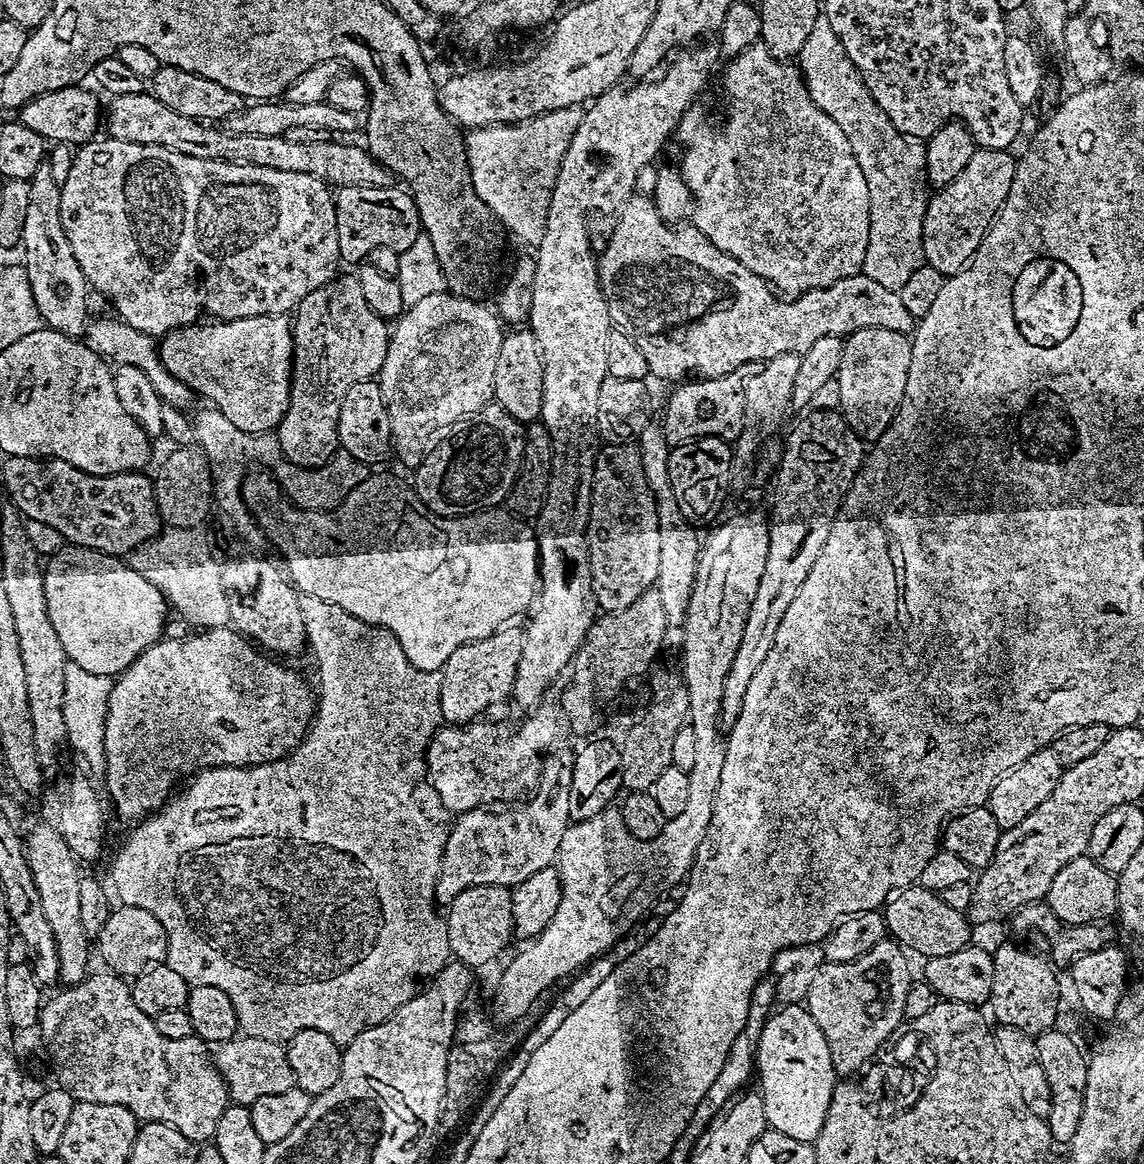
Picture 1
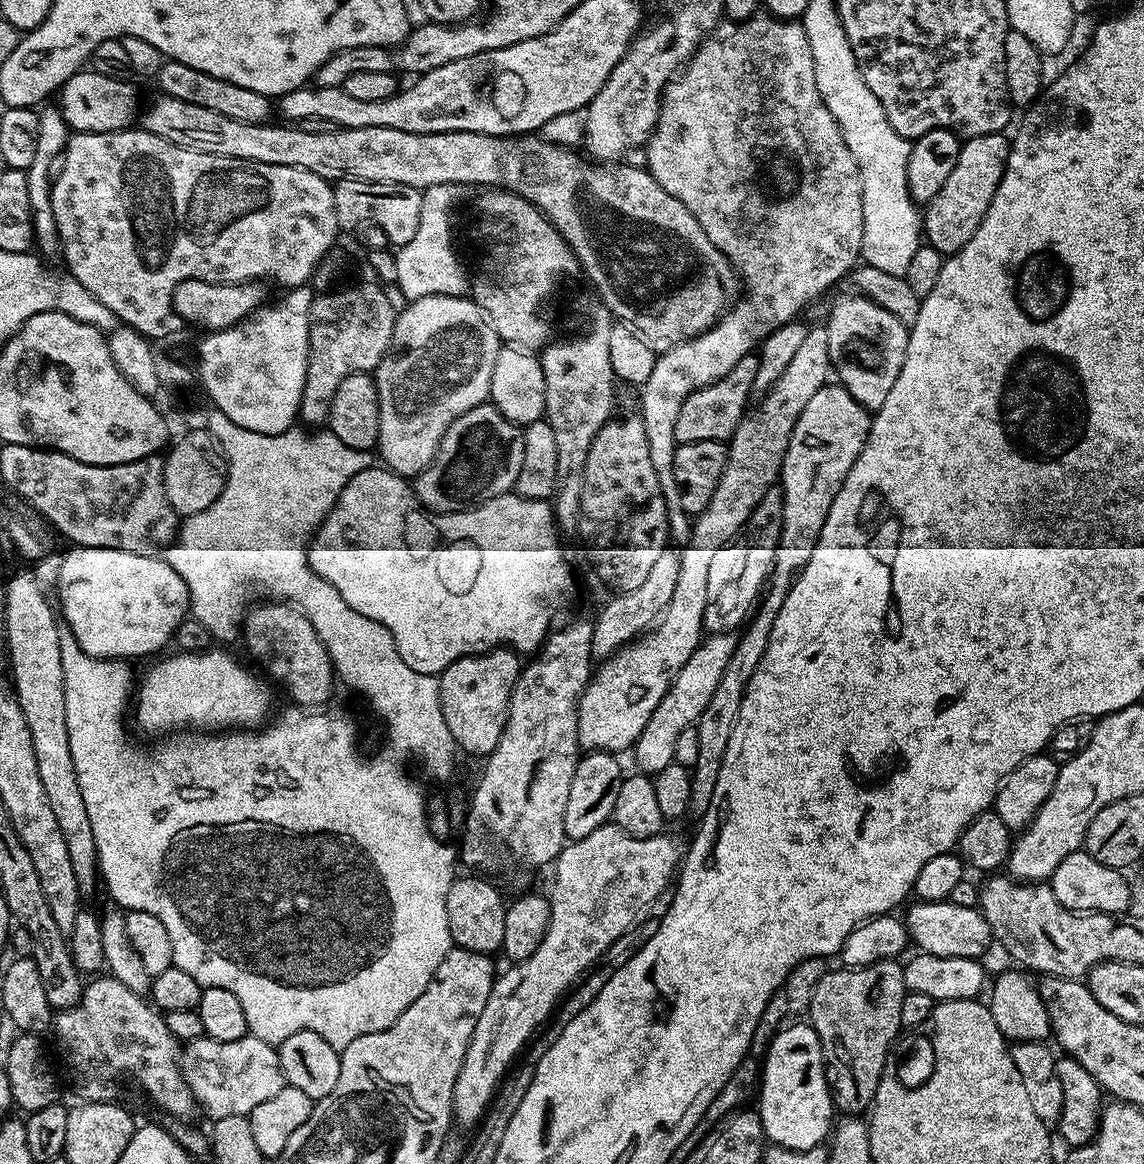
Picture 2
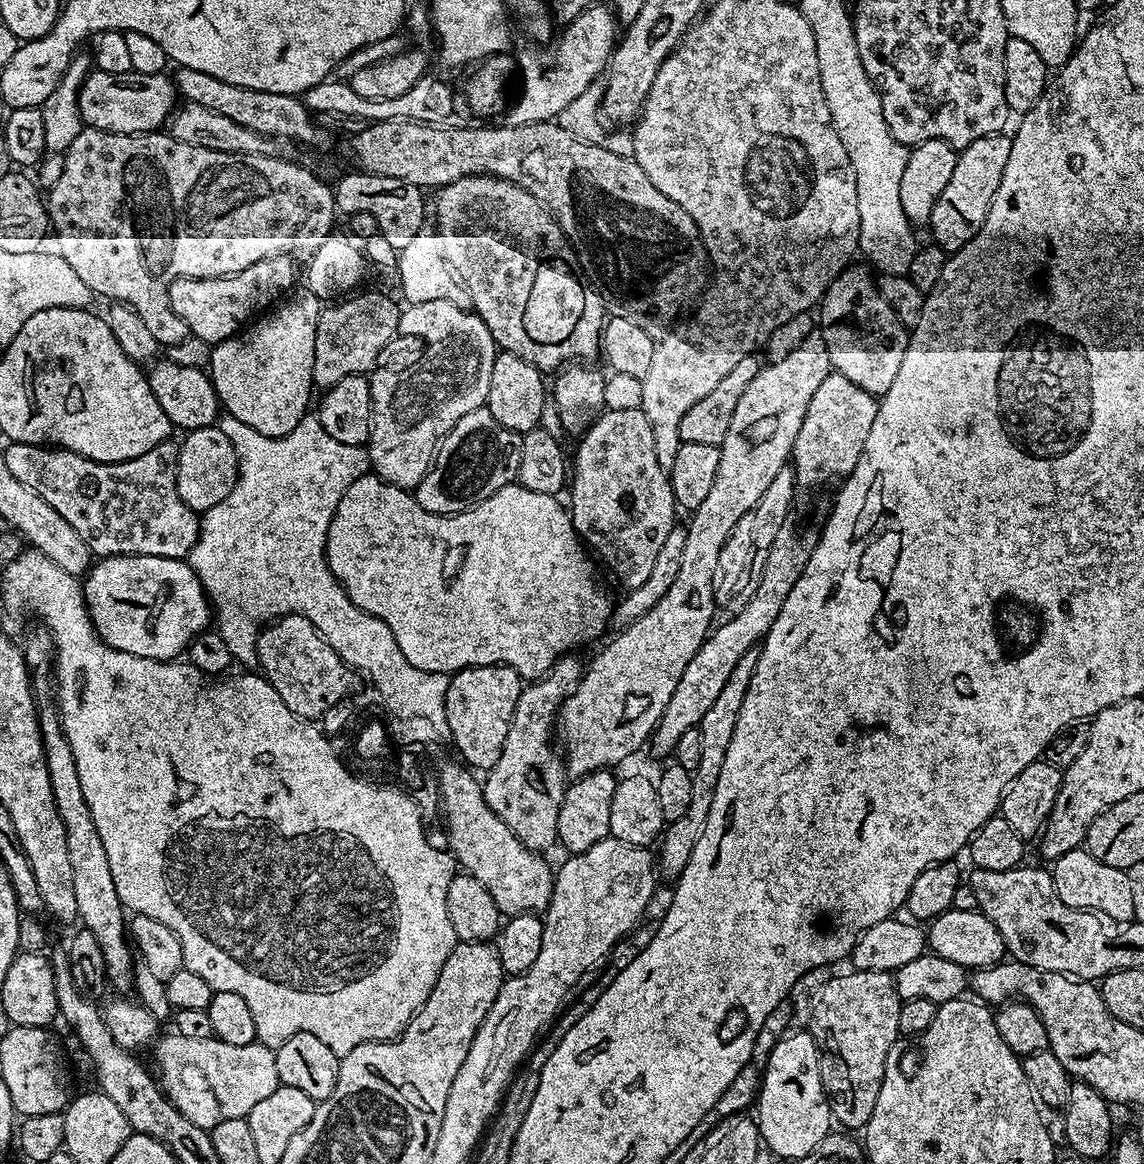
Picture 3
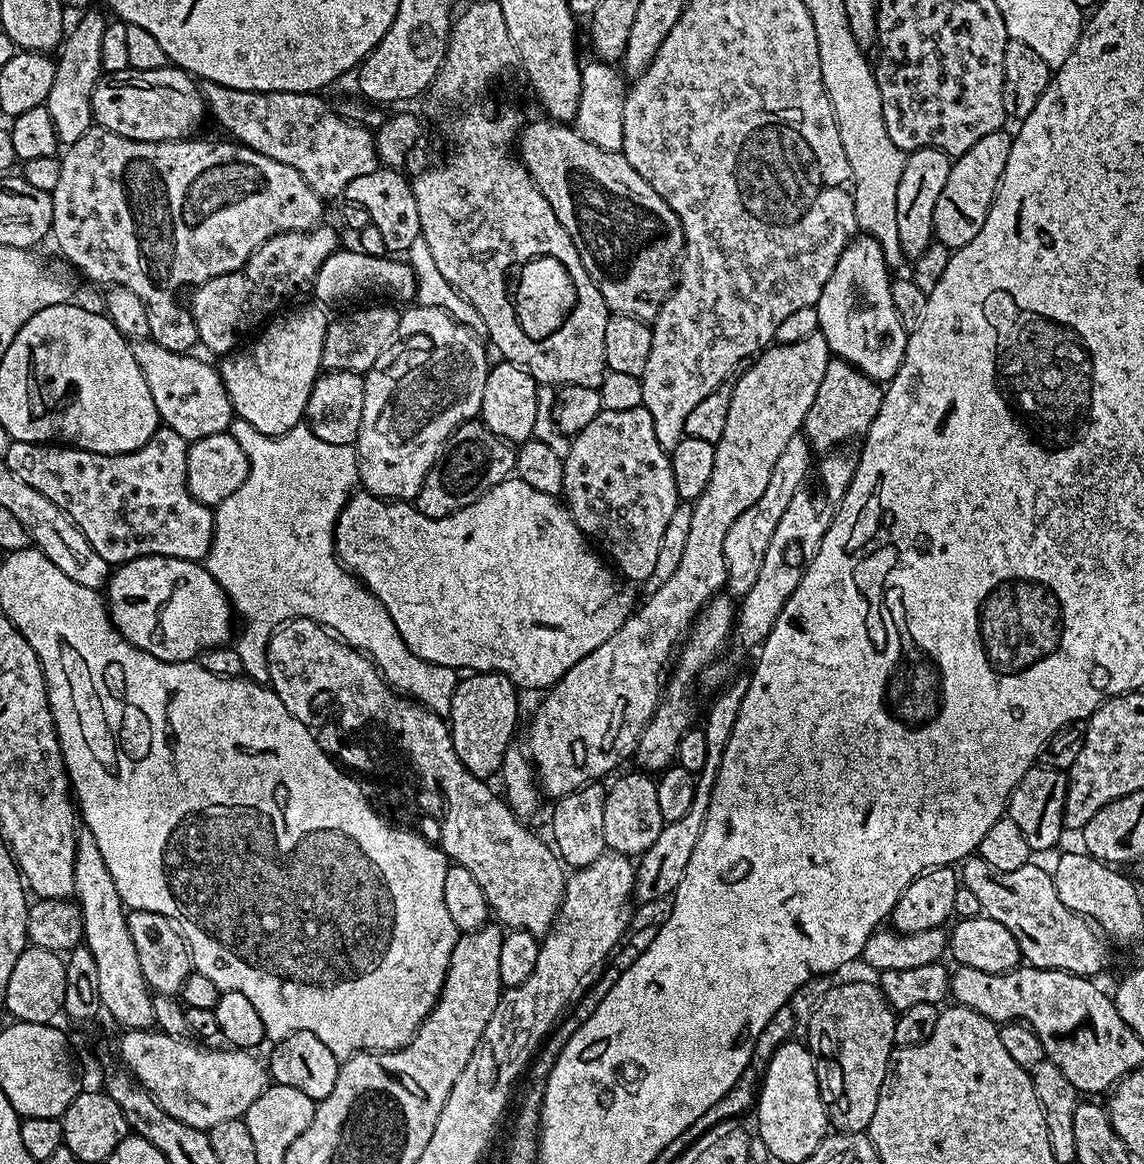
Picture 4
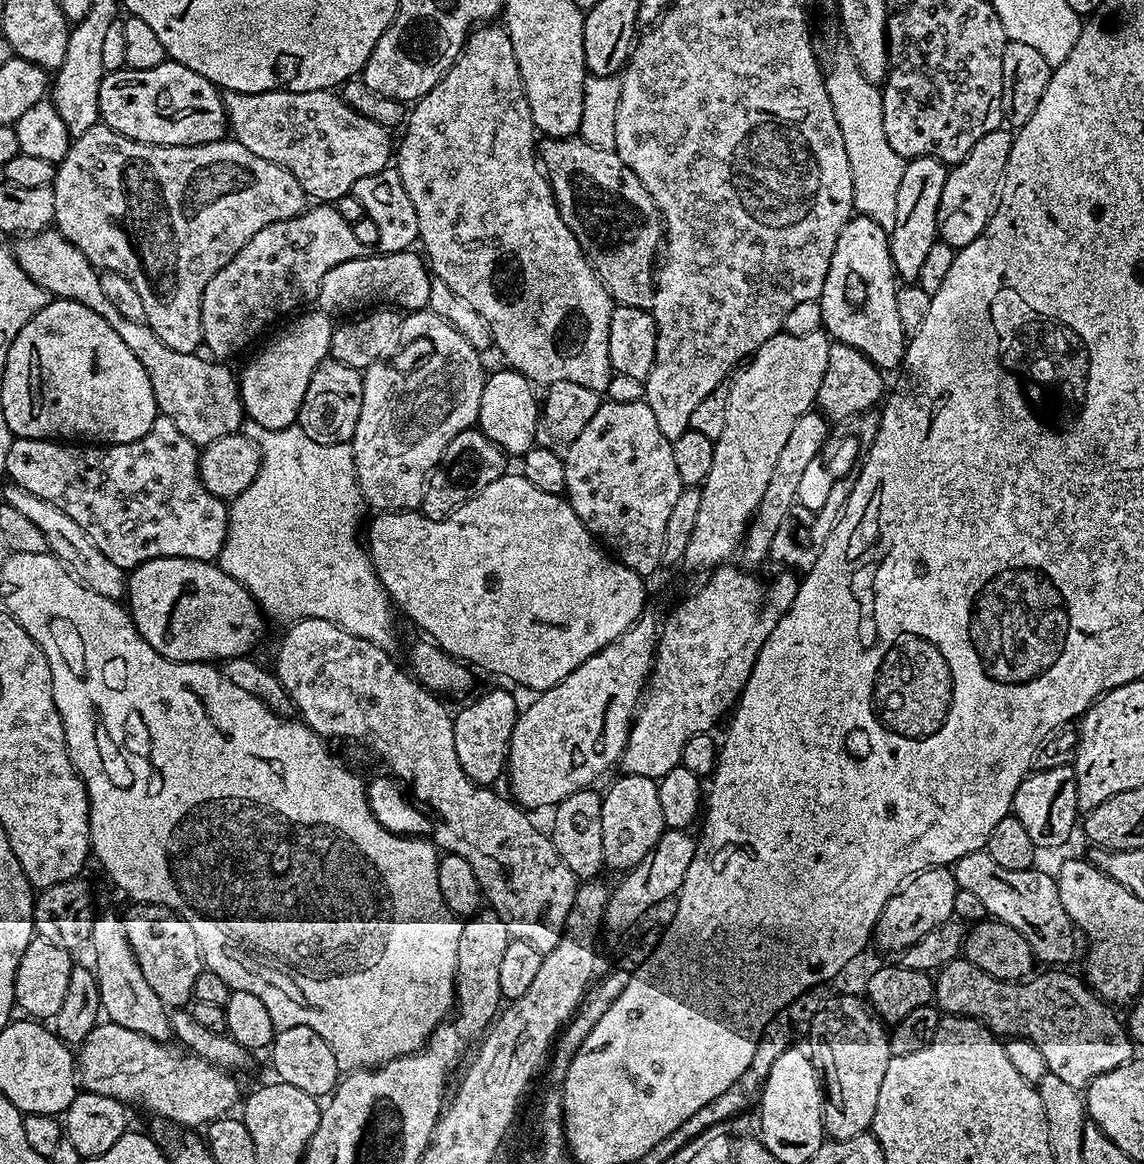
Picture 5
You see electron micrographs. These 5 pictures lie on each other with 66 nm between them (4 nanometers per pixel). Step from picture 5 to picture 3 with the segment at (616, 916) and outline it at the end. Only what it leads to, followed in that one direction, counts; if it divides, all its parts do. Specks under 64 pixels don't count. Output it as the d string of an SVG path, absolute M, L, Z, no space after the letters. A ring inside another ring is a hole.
M755 647L739 659L737 666L731 671L726 686L719 691L718 698L711 703L710 710L703 714L698 725L702 738L702 758L698 762L698 770L692 773L692 792L690 806L682 818L671 821L659 837L660 856L658 852L658 868L668 882L675 881L682 874L686 862L690 862L690 854L694 854L694 845L702 838L702 830L706 830L706 818L710 818L710 802L714 802L714 786L718 786L718 774L722 774L722 761L726 758L726 750L730 747L730 738L734 738L734 722L738 722L738 710L742 710L742 701L746 698L746 690L750 690L750 678L754 678L754 670L758 666L760 648Z

